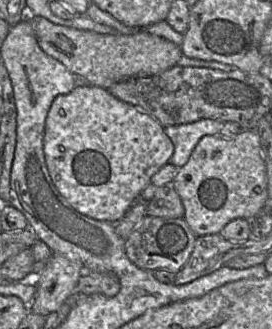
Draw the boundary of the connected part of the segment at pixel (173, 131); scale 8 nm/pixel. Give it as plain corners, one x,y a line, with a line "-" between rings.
201,119
192,123
164,127
166,135
174,145
170,163
178,169
184,166
202,137
220,135
225,122
214,119

